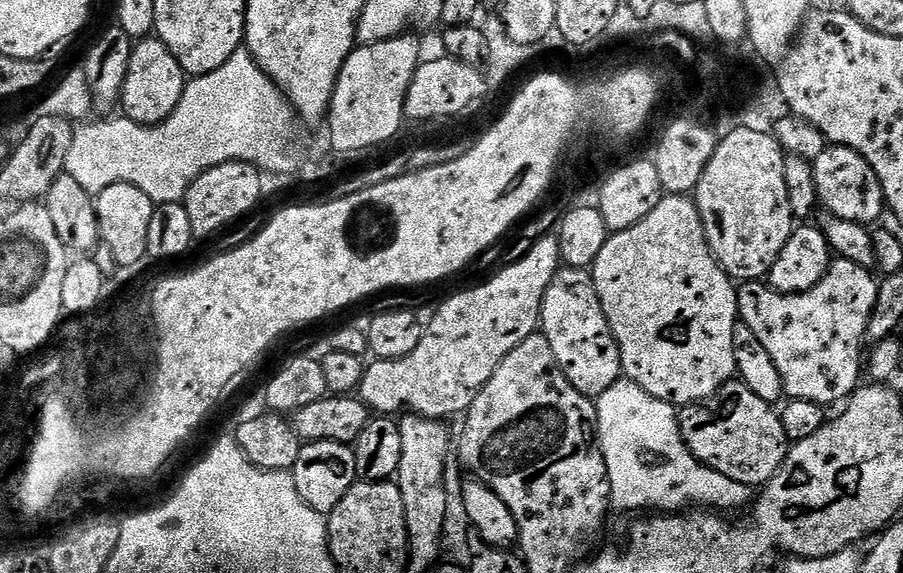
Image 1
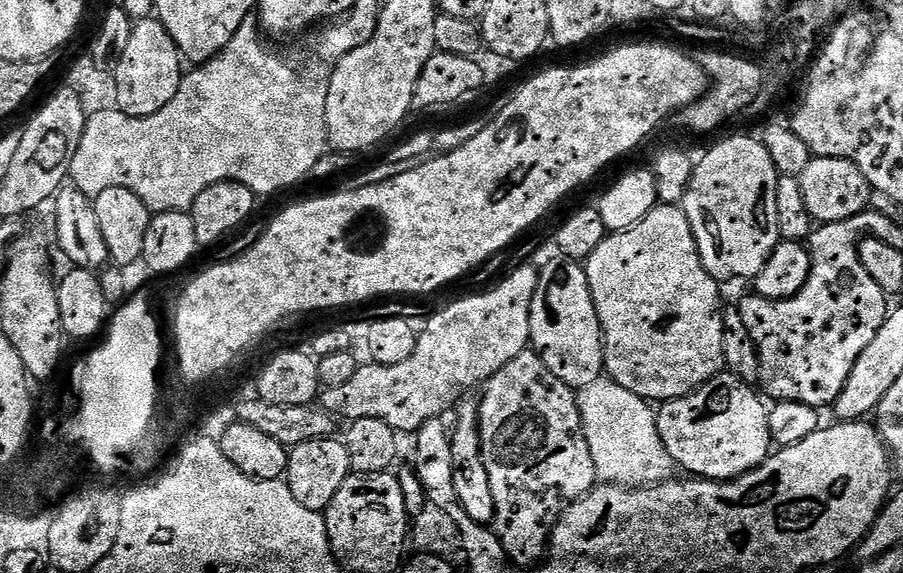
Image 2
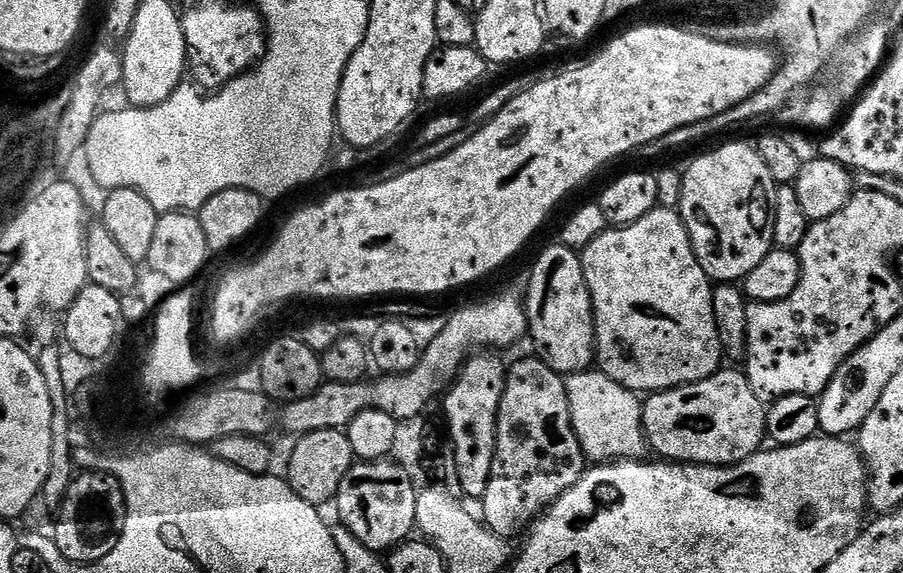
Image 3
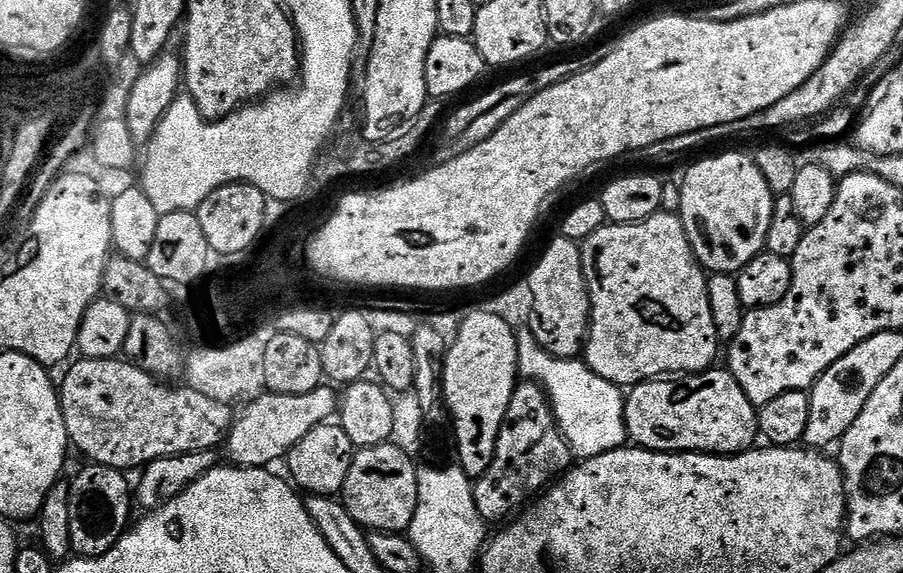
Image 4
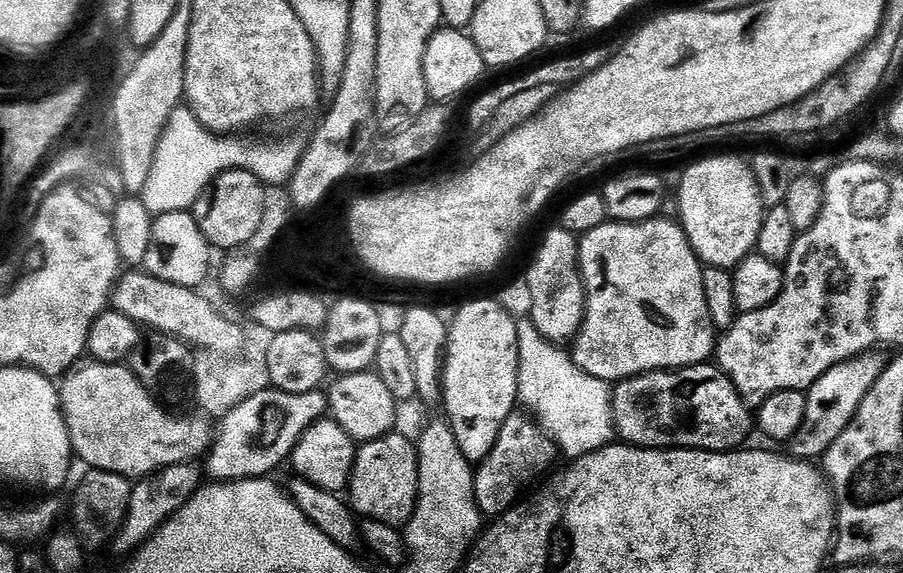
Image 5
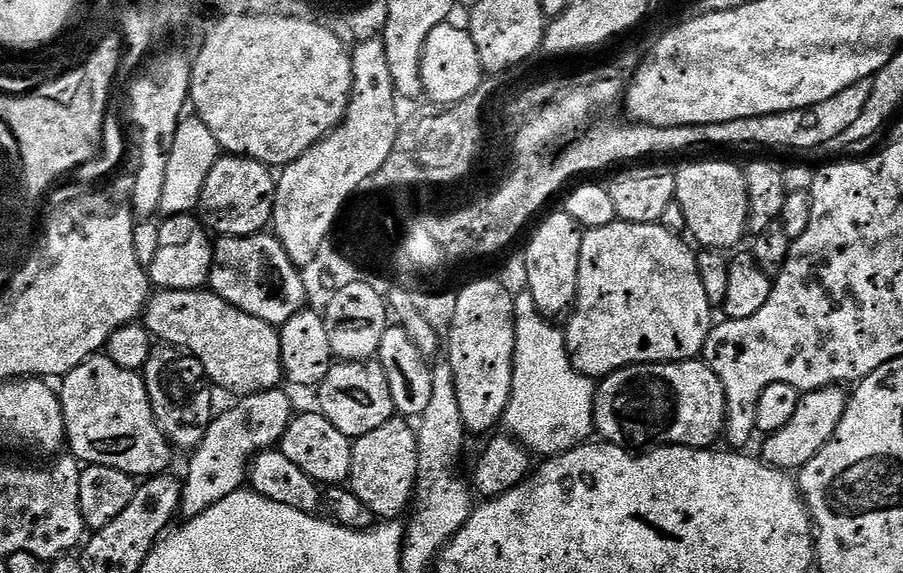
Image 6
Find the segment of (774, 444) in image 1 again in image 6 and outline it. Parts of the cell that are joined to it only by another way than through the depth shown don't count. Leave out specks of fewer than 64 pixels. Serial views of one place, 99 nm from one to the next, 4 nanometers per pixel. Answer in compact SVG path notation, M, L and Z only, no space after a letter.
M703 359L677 360L671 364L632 364L596 384L596 401L592 411L595 431L601 441L629 450L651 450L657 446L711 449L712 444L726 432L728 403L726 390Z

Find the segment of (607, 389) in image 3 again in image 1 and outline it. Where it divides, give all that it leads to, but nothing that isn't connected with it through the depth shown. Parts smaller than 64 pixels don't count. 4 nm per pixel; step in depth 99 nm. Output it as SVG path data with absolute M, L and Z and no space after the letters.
M621 378L610 390L595 397L594 403L596 434L612 487L610 504L615 511L656 508L652 510L660 514L676 514L689 506L724 510L720 508L740 508L753 503L753 485L734 482L694 458L680 433L680 417L673 405L654 398L627 378Z

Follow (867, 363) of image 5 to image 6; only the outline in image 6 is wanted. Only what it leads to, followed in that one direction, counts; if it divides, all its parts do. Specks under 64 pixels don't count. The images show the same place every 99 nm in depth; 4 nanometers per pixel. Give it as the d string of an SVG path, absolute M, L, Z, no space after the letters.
M840 386L803 393L798 402L798 410L794 410L794 418L790 418L790 422L786 422L782 430L771 433L765 439L768 441L765 442L762 453L764 463L772 468L785 470L804 468L806 462L810 462L810 458L814 458L814 454L818 454L818 450L822 450L822 446L826 446L826 442L838 430L848 409L849 399L849 393Z

